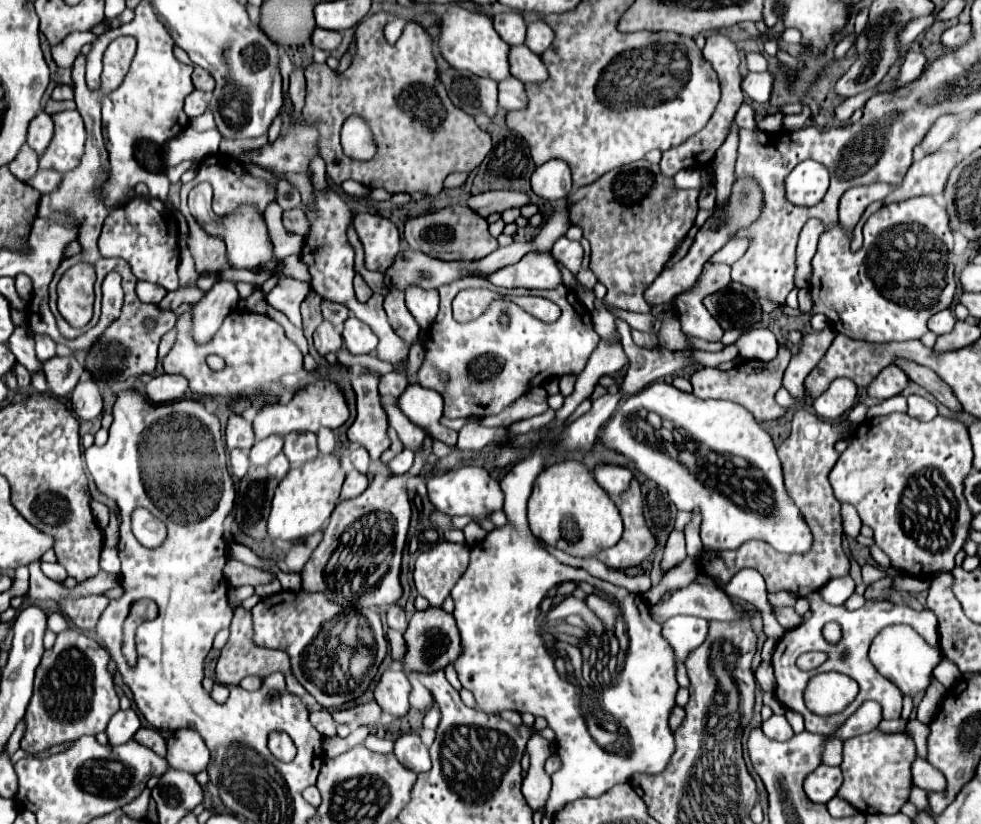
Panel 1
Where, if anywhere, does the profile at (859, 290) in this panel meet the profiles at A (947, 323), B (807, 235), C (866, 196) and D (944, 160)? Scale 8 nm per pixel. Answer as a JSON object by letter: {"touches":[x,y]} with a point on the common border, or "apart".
{"A":{"touches":[932,315]},"B":{"touches":[813,256]},"C":{"touches":[844,229]},"D":{"touches":[902,200]}}

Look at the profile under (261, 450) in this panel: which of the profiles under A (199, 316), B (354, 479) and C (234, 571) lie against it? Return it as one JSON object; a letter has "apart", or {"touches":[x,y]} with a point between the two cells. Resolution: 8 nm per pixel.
{"A":"apart","B":"apart","C":"apart"}

